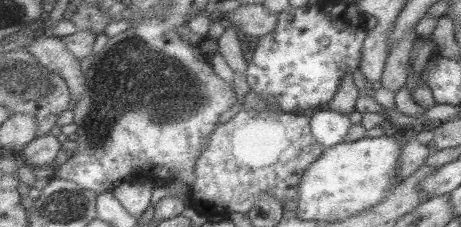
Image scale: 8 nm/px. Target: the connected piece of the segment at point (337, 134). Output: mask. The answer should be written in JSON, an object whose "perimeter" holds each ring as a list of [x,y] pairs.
{"perimeter":[[[330,108],[312,110],[310,114],[309,127],[311,127],[311,135],[324,148],[341,142],[343,136],[347,134],[349,126],[351,126],[349,115],[331,111]]]}

